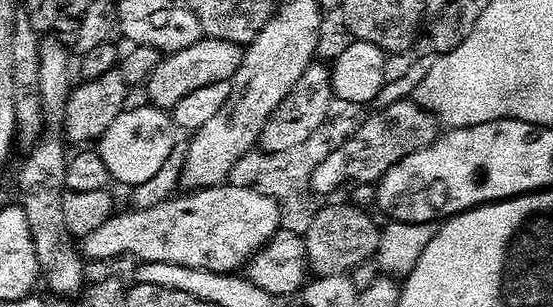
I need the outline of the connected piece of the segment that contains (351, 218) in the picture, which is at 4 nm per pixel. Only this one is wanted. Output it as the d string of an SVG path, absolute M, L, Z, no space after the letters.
M332 205L324 209L308 225L308 237L303 238L304 251L307 254L307 268L316 277L338 277L347 274L348 269L356 269L363 261L371 262L379 247L381 230L360 209L352 205Z

